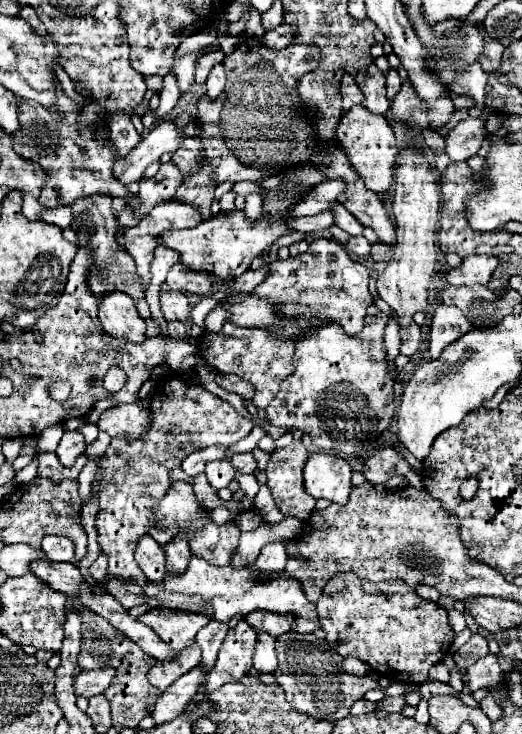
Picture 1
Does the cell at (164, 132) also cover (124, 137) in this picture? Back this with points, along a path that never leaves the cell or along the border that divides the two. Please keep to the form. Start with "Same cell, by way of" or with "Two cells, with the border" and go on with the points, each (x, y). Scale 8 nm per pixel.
Two cells, with the border (113, 163), (119, 162), (120, 160), (124, 160), (124, 158), (128, 155), (128, 152), (130, 152), (132, 148), (135, 148), (140, 143), (142, 136)

